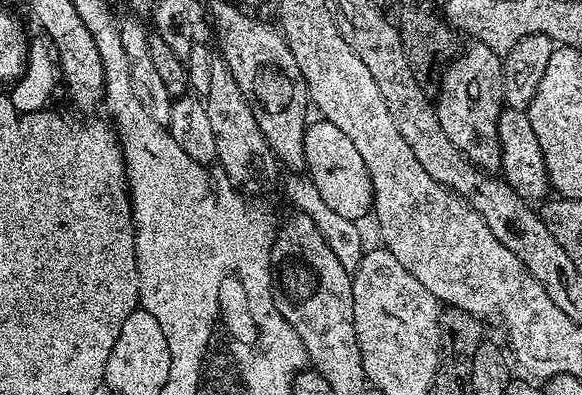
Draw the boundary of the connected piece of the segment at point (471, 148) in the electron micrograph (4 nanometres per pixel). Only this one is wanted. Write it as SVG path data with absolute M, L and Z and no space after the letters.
M479 40L471 43L461 54L457 53L444 67L435 99L438 124L454 148L458 148L476 165L477 170L500 170L500 141L498 120L506 109L504 105L504 60L495 54L489 43Z

